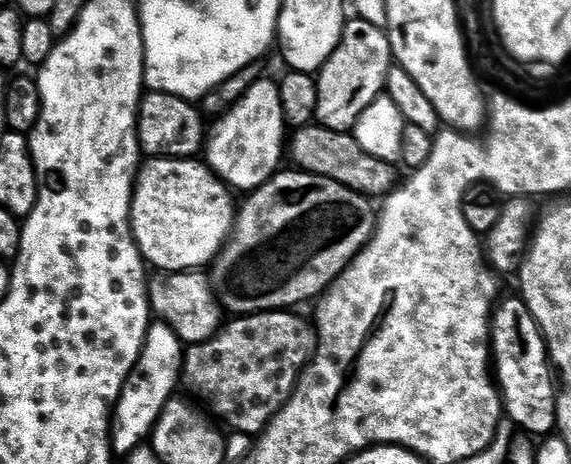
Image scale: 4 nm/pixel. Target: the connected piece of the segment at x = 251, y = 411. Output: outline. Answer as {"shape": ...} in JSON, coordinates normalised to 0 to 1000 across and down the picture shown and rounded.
{"shape":[[[462,670],[413,681],[406,700],[396,698],[364,735],[326,754],[319,828],[329,830],[385,909],[399,907],[410,931],[459,933],[496,884],[524,810],[550,769],[555,741],[550,698],[517,675],[522,672]]]}

